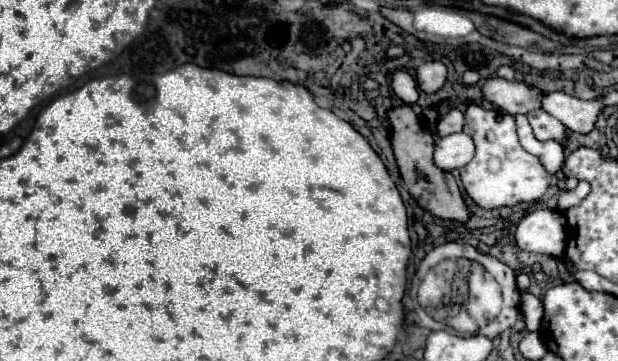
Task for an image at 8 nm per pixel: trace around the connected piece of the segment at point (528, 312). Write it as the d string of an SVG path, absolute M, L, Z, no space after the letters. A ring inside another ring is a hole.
M522 291L522 315L528 331L538 331L542 321L542 301L528 291Z

